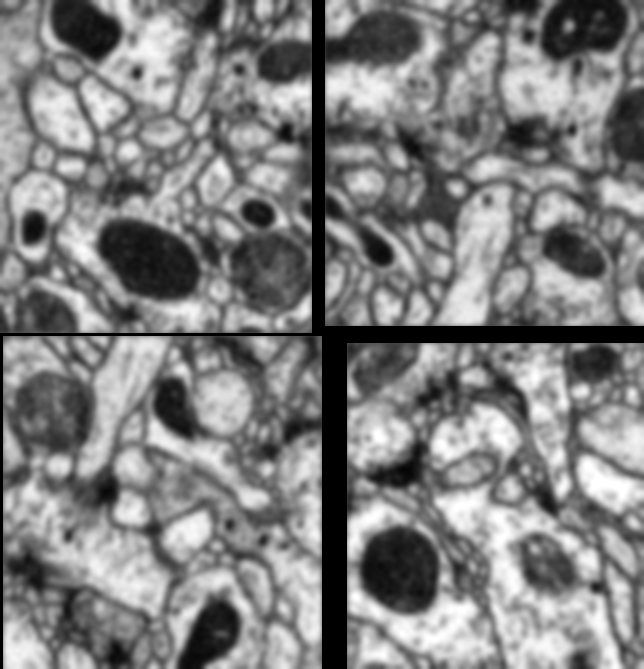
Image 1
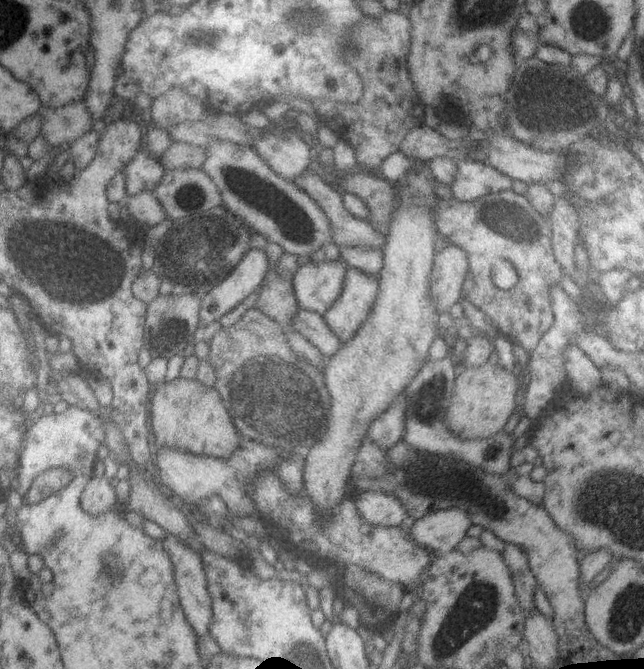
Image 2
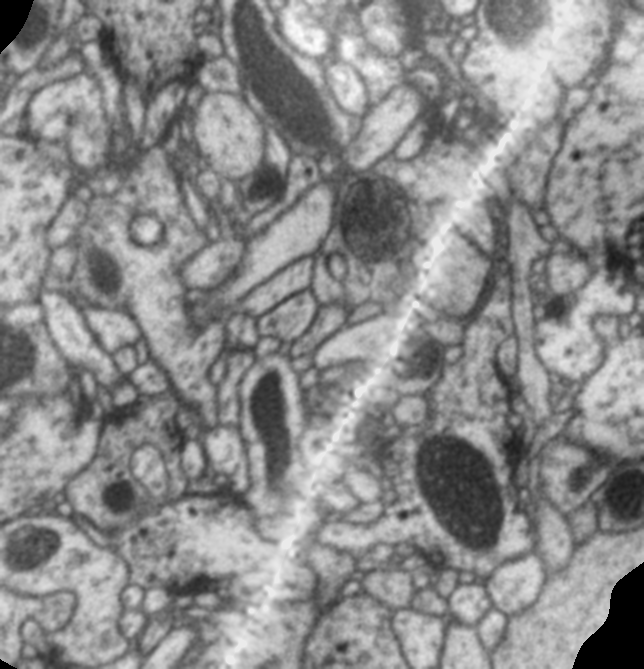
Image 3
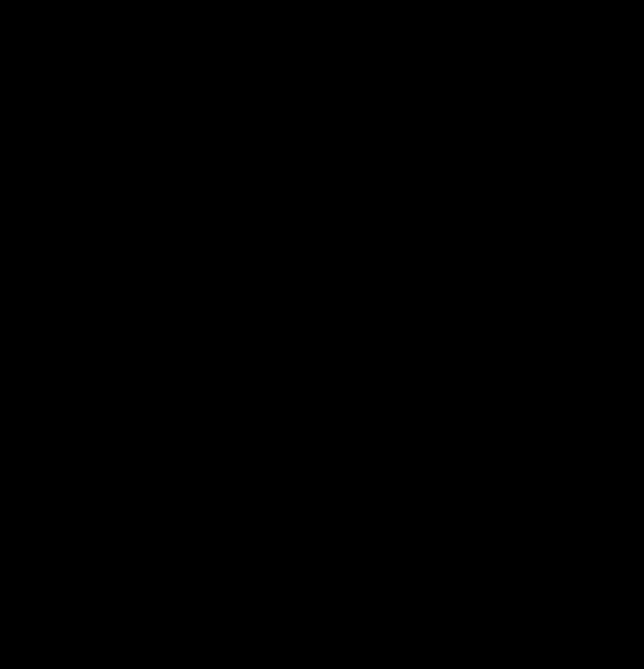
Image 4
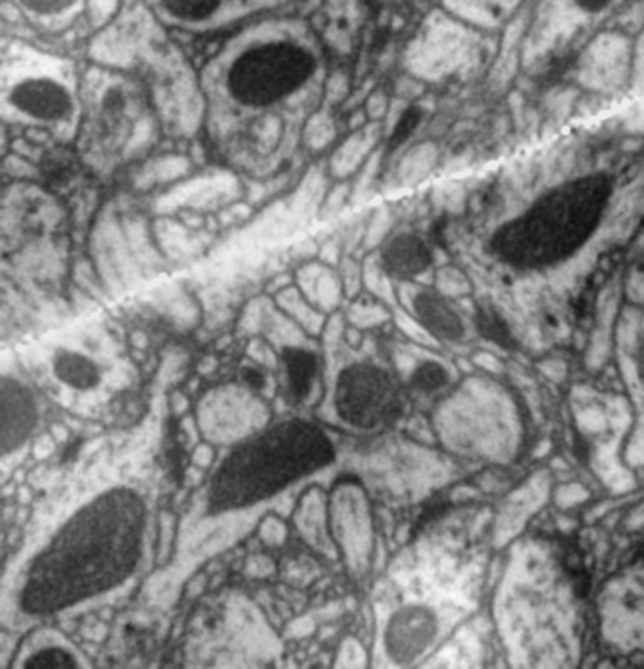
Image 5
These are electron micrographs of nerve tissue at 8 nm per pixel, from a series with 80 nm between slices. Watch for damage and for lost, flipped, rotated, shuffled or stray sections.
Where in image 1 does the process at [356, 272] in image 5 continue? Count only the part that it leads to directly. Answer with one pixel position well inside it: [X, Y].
[355, 317]

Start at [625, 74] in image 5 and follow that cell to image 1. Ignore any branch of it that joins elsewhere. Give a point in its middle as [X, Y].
[106, 109]

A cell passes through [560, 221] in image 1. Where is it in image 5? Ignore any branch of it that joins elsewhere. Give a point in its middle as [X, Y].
[179, 242]

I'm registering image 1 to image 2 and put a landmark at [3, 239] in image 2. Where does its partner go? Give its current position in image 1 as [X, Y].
[82, 227]

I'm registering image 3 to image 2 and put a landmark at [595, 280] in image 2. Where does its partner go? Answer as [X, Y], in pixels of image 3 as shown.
[70, 161]

